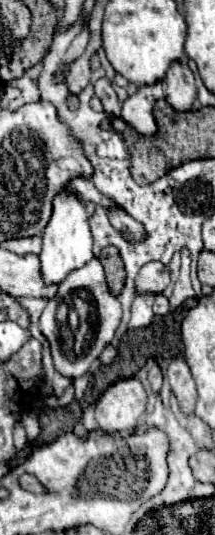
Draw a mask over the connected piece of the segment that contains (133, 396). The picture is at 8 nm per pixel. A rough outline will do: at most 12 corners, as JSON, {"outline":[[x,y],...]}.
{"outline":[[137,377],[107,387],[95,419],[107,433],[133,431],[147,391]]}

